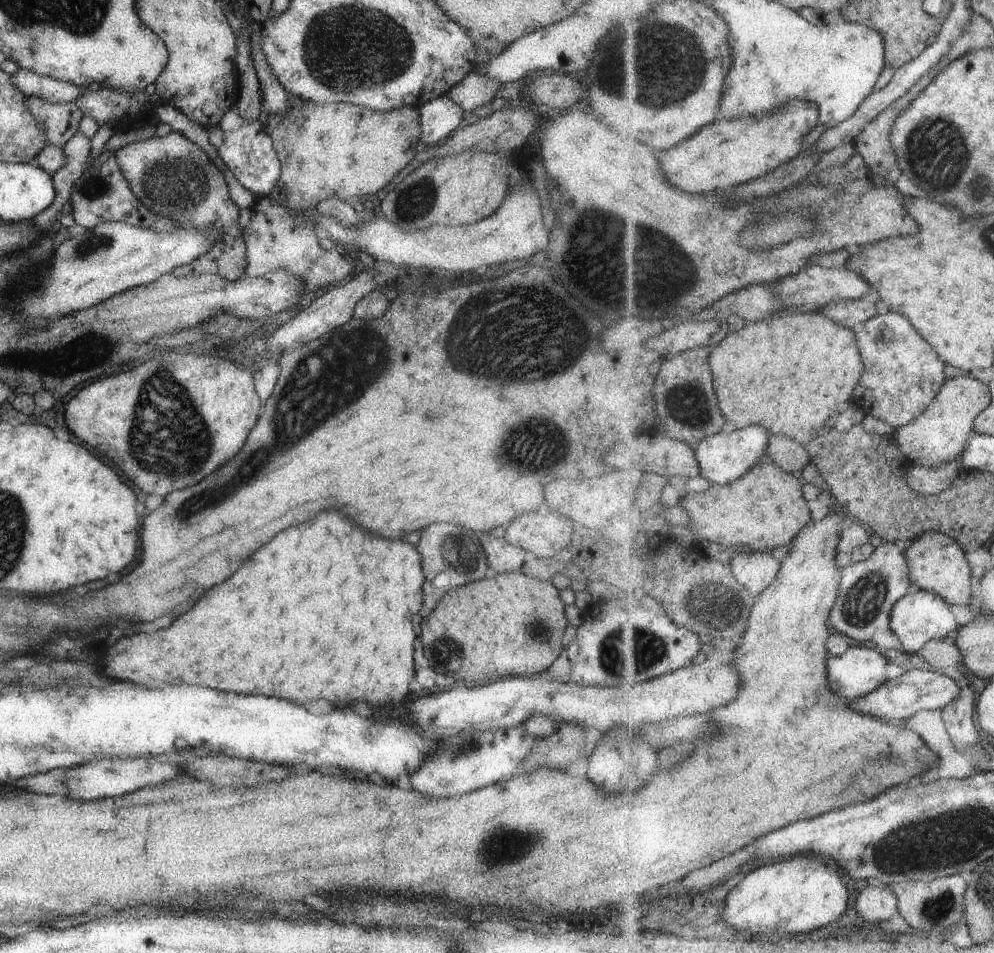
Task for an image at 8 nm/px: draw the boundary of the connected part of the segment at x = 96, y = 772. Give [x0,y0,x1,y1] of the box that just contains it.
[65,757,180,800]

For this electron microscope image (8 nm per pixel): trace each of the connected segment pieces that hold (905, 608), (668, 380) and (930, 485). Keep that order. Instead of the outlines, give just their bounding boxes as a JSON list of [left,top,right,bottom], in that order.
[[890,589,959,654],[653,347,729,446],[906,456,965,495]]

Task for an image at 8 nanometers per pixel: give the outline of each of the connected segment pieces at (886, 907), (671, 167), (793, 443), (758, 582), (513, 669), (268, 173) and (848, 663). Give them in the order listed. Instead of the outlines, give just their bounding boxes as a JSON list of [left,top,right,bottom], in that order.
[[854,886,900,925],[659,100,819,192],[765,436,811,474],[731,551,781,597],[421,570,568,687],[216,104,280,196],[827,646,888,701]]

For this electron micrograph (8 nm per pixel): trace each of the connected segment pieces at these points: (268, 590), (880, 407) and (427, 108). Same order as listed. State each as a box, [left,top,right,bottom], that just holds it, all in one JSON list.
[[97,512,423,707],[855,312,947,429],[417,94,463,145]]

